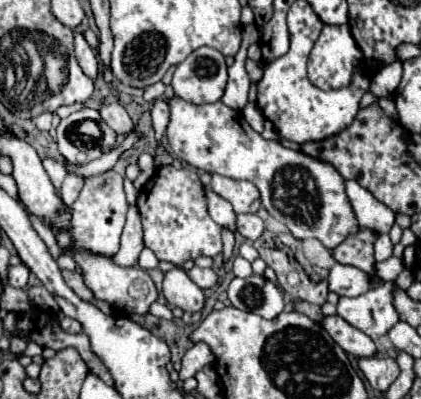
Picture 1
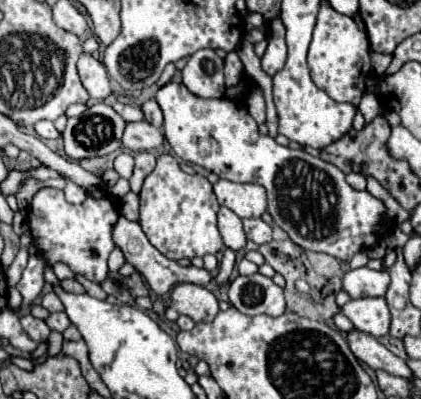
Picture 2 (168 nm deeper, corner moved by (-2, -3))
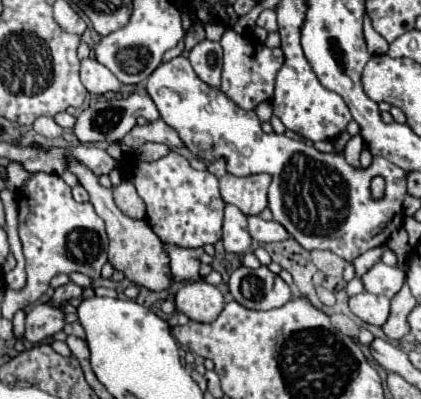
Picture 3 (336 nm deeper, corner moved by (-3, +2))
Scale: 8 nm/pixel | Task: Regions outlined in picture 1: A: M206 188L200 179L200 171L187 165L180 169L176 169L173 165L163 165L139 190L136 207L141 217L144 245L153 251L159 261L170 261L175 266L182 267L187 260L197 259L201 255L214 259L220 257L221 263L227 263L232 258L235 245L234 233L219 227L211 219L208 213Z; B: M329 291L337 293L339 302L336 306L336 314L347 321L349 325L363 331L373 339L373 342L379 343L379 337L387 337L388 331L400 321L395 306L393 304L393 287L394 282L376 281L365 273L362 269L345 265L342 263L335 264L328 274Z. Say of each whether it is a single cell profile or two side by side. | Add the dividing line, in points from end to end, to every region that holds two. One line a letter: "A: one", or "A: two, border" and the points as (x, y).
A: two, border (222, 228), (221, 243), (220, 257)
B: two, border (375, 282), (365, 292), (356, 296), (340, 296)

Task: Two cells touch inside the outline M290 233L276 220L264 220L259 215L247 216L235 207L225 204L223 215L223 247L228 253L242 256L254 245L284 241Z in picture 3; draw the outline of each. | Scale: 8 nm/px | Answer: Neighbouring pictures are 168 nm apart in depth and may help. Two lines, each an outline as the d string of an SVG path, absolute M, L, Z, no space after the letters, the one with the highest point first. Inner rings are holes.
M225 204L221 241L228 253L238 256L242 256L255 245L248 231L247 215L235 205Z
M259 215L247 216L248 231L256 245L284 241L290 233L276 220L264 220Z

